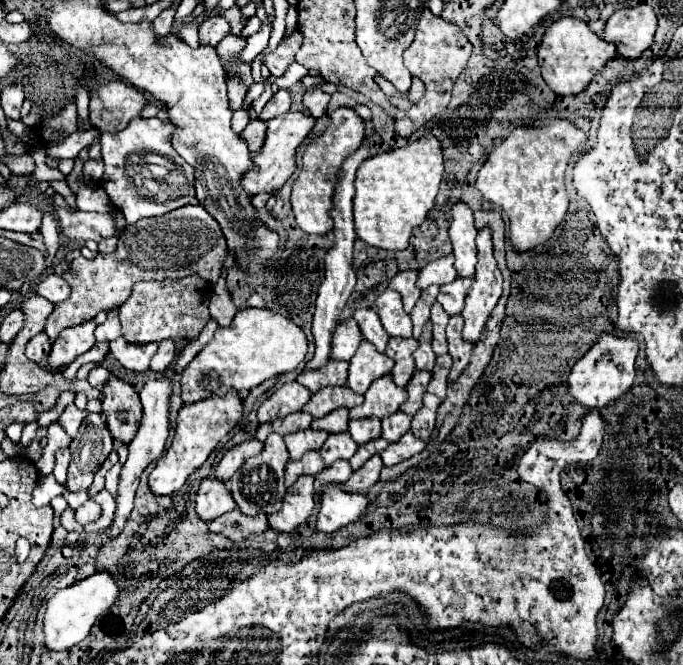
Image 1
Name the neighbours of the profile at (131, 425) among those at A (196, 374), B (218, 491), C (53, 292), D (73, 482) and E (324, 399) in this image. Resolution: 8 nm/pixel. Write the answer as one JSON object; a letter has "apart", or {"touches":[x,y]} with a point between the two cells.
{"A":"apart","B":"apart","C":"apart","D":{"touches":[107,427]},"E":"apart"}

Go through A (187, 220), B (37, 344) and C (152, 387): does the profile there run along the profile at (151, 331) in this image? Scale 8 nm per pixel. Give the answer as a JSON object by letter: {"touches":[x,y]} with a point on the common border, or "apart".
{"A":{"touches":[165,279]},"B":"apart","C":"apart"}

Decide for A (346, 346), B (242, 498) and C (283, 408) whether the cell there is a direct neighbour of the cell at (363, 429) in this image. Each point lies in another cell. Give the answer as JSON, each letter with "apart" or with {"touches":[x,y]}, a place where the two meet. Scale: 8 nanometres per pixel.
{"A":"apart","B":"apart","C":"apart"}

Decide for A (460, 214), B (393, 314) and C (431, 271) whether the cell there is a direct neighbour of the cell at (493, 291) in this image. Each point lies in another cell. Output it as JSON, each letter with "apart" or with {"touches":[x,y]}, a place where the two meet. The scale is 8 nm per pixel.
{"A":{"touches":[476,254]},"B":"apart","C":"apart"}

